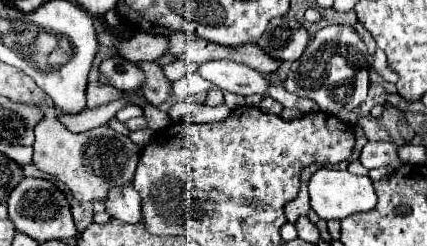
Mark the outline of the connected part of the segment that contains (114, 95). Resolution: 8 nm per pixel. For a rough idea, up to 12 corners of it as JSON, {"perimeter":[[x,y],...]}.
{"perimeter":[[100,81],[88,83],[86,107],[106,105],[124,97]]}

